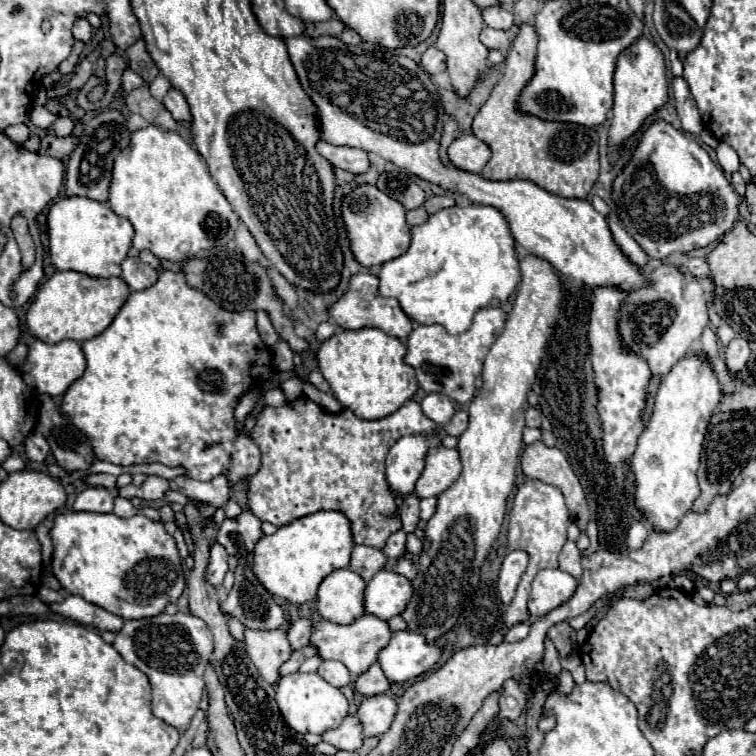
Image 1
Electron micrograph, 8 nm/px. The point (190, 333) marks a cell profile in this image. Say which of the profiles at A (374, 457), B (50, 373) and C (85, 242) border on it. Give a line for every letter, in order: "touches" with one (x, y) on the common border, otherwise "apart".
A: touches (259, 453)
B: touches (81, 374)
C: apart

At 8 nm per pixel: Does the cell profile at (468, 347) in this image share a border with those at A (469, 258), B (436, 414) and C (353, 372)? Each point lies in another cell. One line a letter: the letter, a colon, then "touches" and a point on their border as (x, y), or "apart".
A: touches (467, 328)
B: touches (446, 396)
C: touches (410, 365)

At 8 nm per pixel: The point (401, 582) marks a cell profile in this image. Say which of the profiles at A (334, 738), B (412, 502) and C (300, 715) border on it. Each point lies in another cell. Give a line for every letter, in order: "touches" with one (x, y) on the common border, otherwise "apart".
A: apart
B: apart
C: apart

